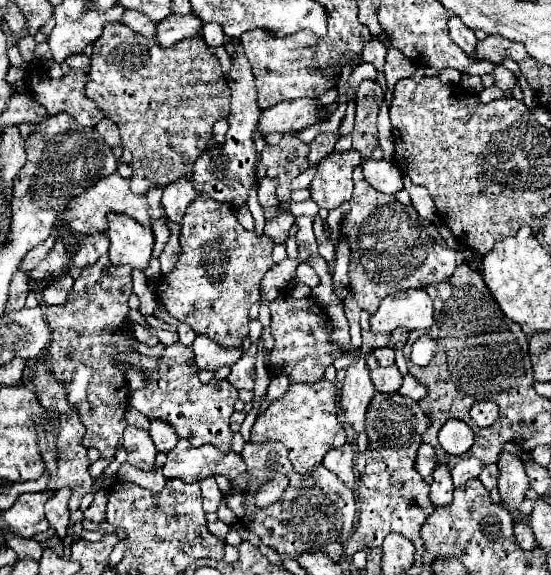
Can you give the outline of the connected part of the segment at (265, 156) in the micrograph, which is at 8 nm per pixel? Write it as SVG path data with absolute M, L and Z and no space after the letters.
M284 137L276 145L266 145L260 153L262 165L268 177L278 177L278 199L286 203L290 199L290 179L308 169L308 145L298 137Z

